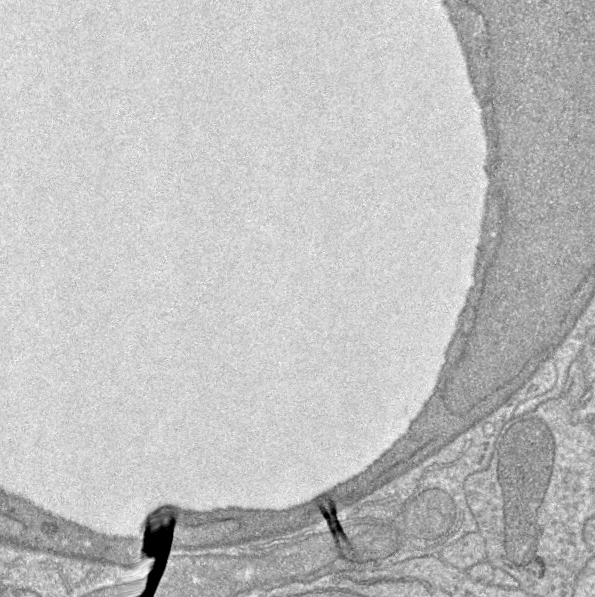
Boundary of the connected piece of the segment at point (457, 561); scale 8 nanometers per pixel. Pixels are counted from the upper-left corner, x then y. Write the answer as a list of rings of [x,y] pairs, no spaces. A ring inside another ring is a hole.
[[[479,532],[469,533],[444,548],[439,557],[455,568],[467,571],[472,566],[486,560],[484,538]]]

